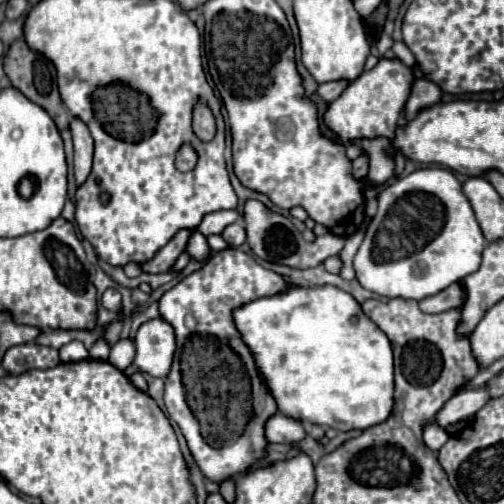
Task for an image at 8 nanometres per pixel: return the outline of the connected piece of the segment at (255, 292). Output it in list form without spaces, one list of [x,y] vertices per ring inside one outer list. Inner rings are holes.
[[[224,249],[224,251],[220,251],[220,253],[214,253],[206,263],[204,263],[204,267],[202,269],[198,269],[198,271],[194,271],[194,273],[190,273],[188,277],[184,277],[178,285],[174,285],[170,291],[166,291],[164,295],[162,295],[162,299],[158,301],[160,303],[160,317],[166,321],[166,323],[170,323],[172,327],[174,327],[174,333],[176,333],[176,353],[174,353],[174,363],[172,363],[172,369],[170,369],[170,375],[166,377],[166,391],[164,391],[164,405],[166,405],[166,411],[168,411],[168,415],[170,415],[170,419],[174,419],[176,423],[178,423],[178,427],[182,429],[182,435],[184,435],[184,439],[186,439],[186,443],[188,443],[188,449],[190,449],[190,455],[194,457],[194,461],[196,461],[196,465],[200,467],[200,471],[202,471],[202,475],[206,477],[206,479],[210,479],[210,481],[214,481],[214,483],[222,483],[222,481],[226,481],[226,479],[236,479],[236,477],[240,477],[240,475],[244,475],[256,461],[262,461],[264,457],[266,457],[266,445],[268,445],[268,441],[266,441],[266,433],[264,433],[264,429],[266,429],[266,419],[270,419],[270,415],[274,415],[276,411],[278,411],[278,405],[276,405],[276,401],[274,401],[274,397],[272,397],[272,393],[270,393],[270,389],[268,389],[268,385],[266,385],[266,381],[264,381],[264,377],[262,377],[262,373],[254,367],[256,363],[254,363],[254,355],[252,355],[252,351],[248,349],[248,345],[242,341],[242,335],[240,335],[240,331],[236,329],[236,325],[234,325],[234,311],[238,309],[238,307],[244,307],[246,303],[252,303],[252,301],[256,301],[256,299],[260,299],[260,297],[272,297],[272,295],[278,295],[278,293],[284,293],[288,289],[288,281],[284,279],[284,277],[280,277],[278,273],[274,273],[274,271],[270,271],[270,269],[264,269],[262,265],[258,265],[250,255],[246,255],[244,251],[240,251],[240,249]],[[212,411],[220,411],[218,413],[218,417],[212,417]],[[212,425],[216,425],[216,427],[220,427],[218,431],[214,431],[214,435],[212,435]]]

